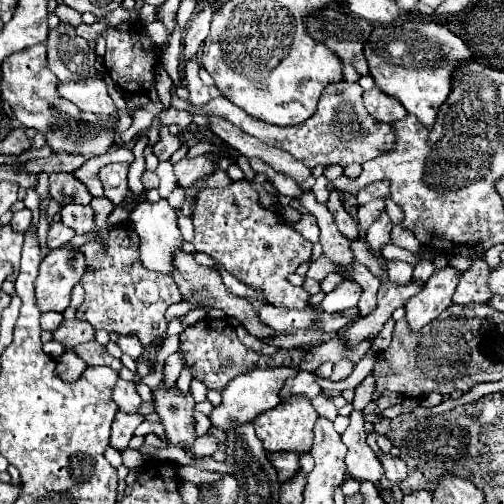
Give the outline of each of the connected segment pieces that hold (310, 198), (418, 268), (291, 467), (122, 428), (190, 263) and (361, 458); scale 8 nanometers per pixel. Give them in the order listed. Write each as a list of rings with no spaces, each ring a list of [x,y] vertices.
[[[305,191],[305,193],[299,197],[299,201],[301,201],[301,205],[303,205],[309,213],[313,213],[313,215],[317,217],[317,225],[319,225],[319,229],[321,229],[321,241],[319,241],[319,243],[323,245],[323,253],[325,253],[335,265],[341,267],[341,271],[337,271],[337,273],[341,273],[343,279],[347,279],[345,269],[355,261],[355,255],[353,255],[351,247],[349,247],[349,241],[343,239],[343,235],[339,235],[339,231],[337,231],[337,227],[335,227],[335,221],[333,221],[333,215],[327,211],[325,205],[317,203],[317,199],[315,199],[315,195],[313,195],[311,191]]]
[[[421,259],[421,261],[413,267],[413,275],[417,275],[419,281],[427,281],[433,271],[435,271],[435,265],[433,265],[431,259]]]
[[[277,451],[269,455],[269,461],[275,467],[281,483],[285,483],[295,471],[299,471],[299,457],[293,451]]]
[[[117,411],[115,419],[113,419],[113,425],[111,425],[111,447],[119,449],[119,451],[127,449],[127,443],[133,437],[133,431],[139,423],[143,423],[141,415]]]
[[[179,251],[179,255],[175,255],[175,275],[173,275],[173,279],[175,279],[175,283],[177,283],[177,287],[179,287],[179,291],[181,291],[181,295],[183,295],[185,301],[189,301],[189,303],[199,303],[199,305],[203,305],[203,307],[223,309],[229,317],[239,319],[239,321],[245,325],[245,329],[247,329],[251,335],[255,335],[257,339],[269,339],[269,337],[275,335],[269,325],[261,323],[261,319],[259,319],[259,315],[257,315],[257,311],[255,311],[255,307],[253,307],[253,303],[251,303],[249,299],[243,299],[243,297],[237,297],[237,295],[229,293],[227,287],[225,287],[223,281],[221,281],[221,275],[219,275],[217,271],[209,269],[209,267],[199,265],[199,263],[193,259],[193,255],[189,255],[189,253],[185,253],[185,251]]]
[[[353,411],[349,419],[351,423],[343,433],[343,443],[347,445],[347,457],[345,457],[347,469],[359,481],[377,483],[385,477],[385,469],[371,451],[371,447],[365,443],[363,411]]]

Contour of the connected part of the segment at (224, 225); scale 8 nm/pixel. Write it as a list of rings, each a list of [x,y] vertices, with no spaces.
[[[247,181],[229,185],[225,189],[201,189],[195,197],[197,209],[193,215],[195,225],[195,249],[213,257],[229,273],[233,273],[243,283],[265,291],[267,299],[275,307],[307,307],[309,295],[303,287],[293,287],[287,283],[287,275],[309,261],[311,241],[307,241],[299,231],[277,213],[259,205],[259,193]]]

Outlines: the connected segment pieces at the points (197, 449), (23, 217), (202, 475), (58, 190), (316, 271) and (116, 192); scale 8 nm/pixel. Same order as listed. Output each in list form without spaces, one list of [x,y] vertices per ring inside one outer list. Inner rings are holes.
[[[203,435],[203,437],[197,437],[197,439],[195,439],[191,453],[193,453],[193,455],[213,455],[213,453],[217,451],[217,447],[219,447],[217,437],[213,437],[213,435]]]
[[[21,209],[21,211],[15,211],[15,215],[13,215],[13,219],[11,219],[11,227],[15,229],[15,231],[27,231],[29,229],[29,225],[31,225],[31,217],[33,217],[33,213],[29,211],[29,209]]]
[[[178,465],[177,469],[183,480],[190,481],[196,485],[209,481],[217,481],[221,478],[221,474],[217,472],[200,470],[192,465]]]
[[[53,173],[49,175],[49,195],[55,199],[59,205],[67,203],[79,203],[79,205],[89,205],[93,199],[87,187],[75,179],[73,173]]]
[[[321,255],[317,261],[311,263],[311,267],[309,267],[309,271],[307,271],[307,277],[321,282],[321,279],[325,279],[329,273],[333,273],[331,261],[329,261],[325,255]]]
[[[113,163],[113,165],[105,165],[99,172],[104,196],[113,205],[120,205],[124,199],[127,199],[127,193],[129,193],[127,171],[129,171],[129,163]]]

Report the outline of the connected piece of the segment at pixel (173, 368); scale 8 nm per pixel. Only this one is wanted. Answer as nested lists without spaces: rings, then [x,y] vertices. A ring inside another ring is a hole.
[[[180,350],[167,358],[164,367],[164,377],[165,385],[168,387],[174,387],[176,385],[177,379],[184,367],[183,358],[184,354]]]

